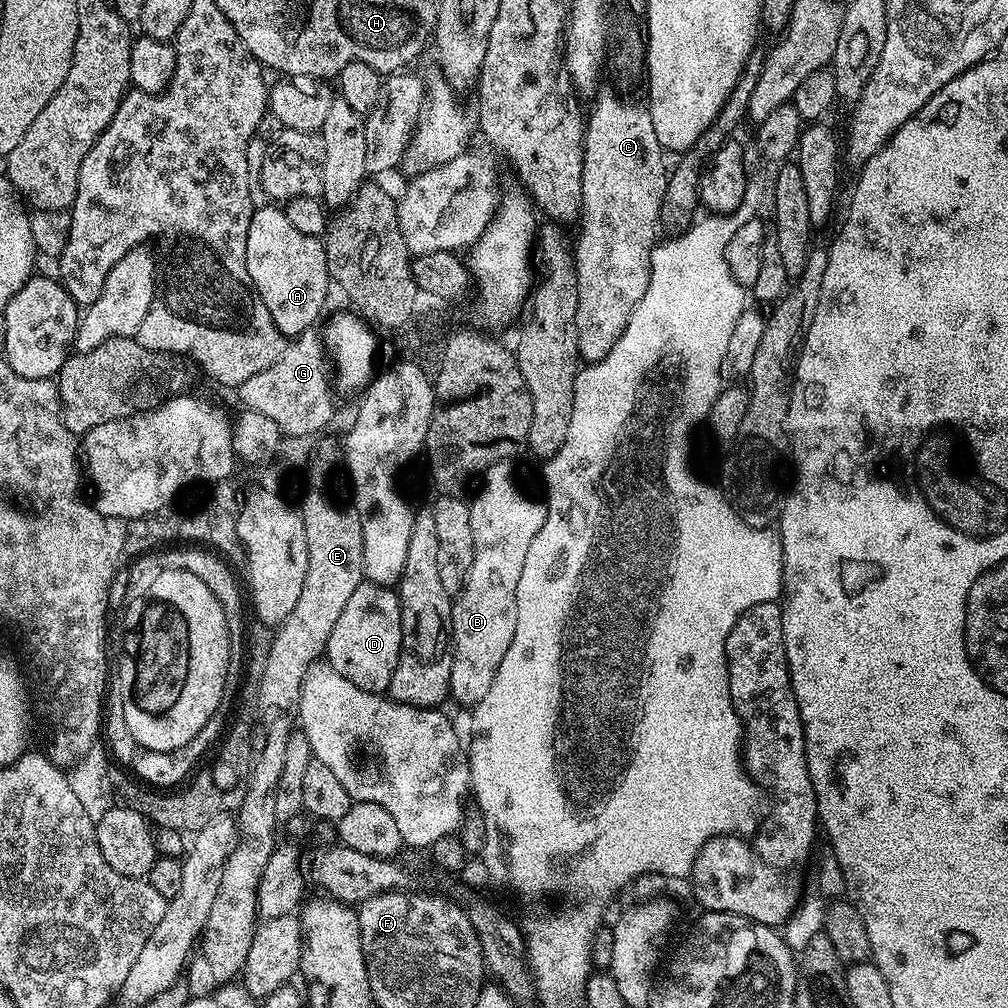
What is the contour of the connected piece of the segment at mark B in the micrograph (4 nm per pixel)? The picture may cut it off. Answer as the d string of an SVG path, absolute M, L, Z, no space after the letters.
M499 460L494 462L494 466L490 466L483 472L482 480L485 484L481 486L480 493L476 497L471 497L468 509L470 510L470 534L474 536L474 556L470 562L470 568L464 579L463 586L460 591L455 593L454 599L450 604L450 643L452 646L452 665L450 666L450 682L448 683L448 691L451 699L456 699L460 704L468 704L474 706L486 694L486 690L490 686L490 682L494 682L494 674L498 670L498 666L502 662L502 658L506 654L506 650L510 650L510 642L514 638L514 630L518 626L518 610L516 609L516 590L518 588L518 578L522 576L522 565L526 562L526 550L530 550L530 542L534 542L534 534L538 534L538 530L542 530L542 522L544 521L543 503L535 504L530 497L524 496L524 492L520 489L520 484L516 481L516 468L512 460Z

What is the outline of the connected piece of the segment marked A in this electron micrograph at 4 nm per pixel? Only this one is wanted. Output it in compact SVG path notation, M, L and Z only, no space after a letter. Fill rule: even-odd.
M257 207L249 218L246 234L246 270L250 274L256 293L260 295L266 310L270 312L274 326L285 338L295 338L301 332L309 331L313 327L312 323L319 318L320 311L328 300L328 288L330 289L328 259L324 249L324 240L321 237L301 234L292 225L290 218L286 218L283 207L268 207L272 208L258 209Z

